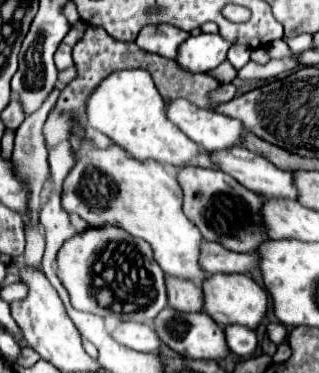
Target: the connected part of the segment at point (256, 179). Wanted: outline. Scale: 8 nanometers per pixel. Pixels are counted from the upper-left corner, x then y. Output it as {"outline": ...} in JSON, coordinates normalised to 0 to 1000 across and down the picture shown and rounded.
{"outline":[[[746,391],[708,408],[665,413],[665,429],[690,456],[740,477],[759,499],[809,515],[834,531],[903,531],[934,536],[922,466],[865,450],[846,429]]]}

